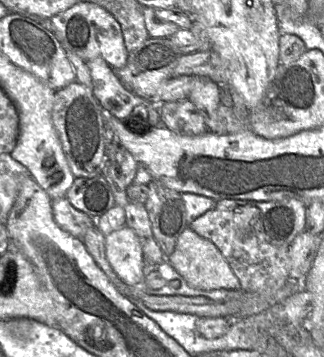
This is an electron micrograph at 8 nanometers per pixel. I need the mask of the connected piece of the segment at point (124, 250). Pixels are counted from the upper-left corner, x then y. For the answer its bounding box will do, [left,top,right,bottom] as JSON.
[105,225,146,286]

